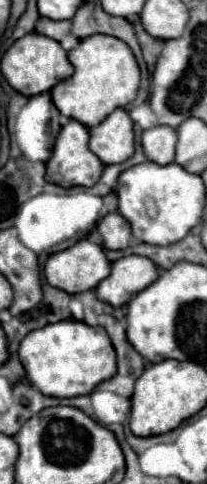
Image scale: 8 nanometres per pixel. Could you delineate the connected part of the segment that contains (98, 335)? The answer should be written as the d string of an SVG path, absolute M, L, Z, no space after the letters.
M75 319L51 323L31 331L21 341L19 359L31 385L35 385L43 395L57 399L89 395L101 381L107 381L117 373L115 349L105 329L91 327Z

